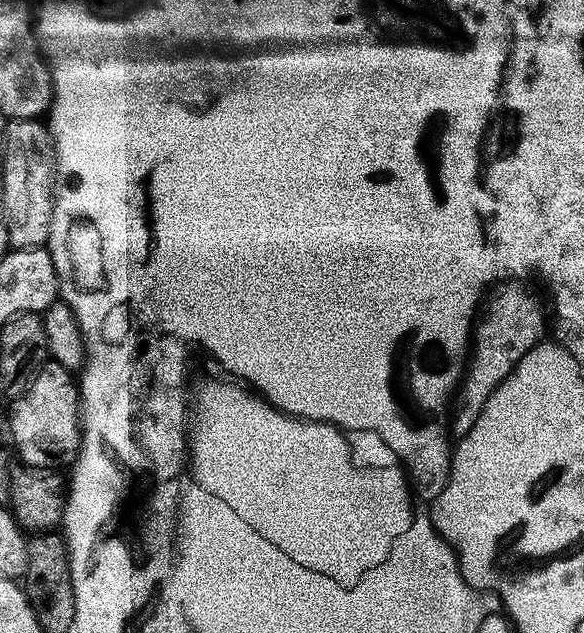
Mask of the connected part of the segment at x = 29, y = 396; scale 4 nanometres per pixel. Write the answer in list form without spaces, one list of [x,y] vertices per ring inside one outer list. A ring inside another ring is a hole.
[[[55,362],[45,363],[27,391],[19,393],[7,413],[12,444],[20,455],[19,463],[26,469],[51,469],[55,460],[77,459],[82,448],[81,385],[71,371]]]

